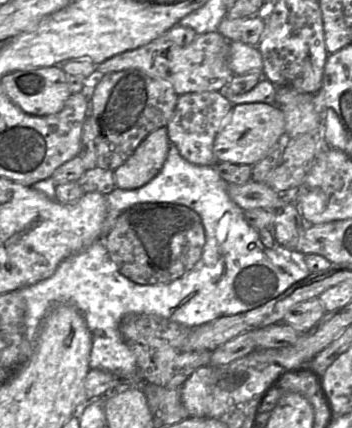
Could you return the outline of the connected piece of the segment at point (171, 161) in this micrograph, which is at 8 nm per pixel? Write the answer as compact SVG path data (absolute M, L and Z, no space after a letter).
M170 142L166 161L165 161L162 169L160 170L160 172L152 180L150 180L144 186L137 188L137 189L133 189L133 190L124 190L124 189L120 189L120 188L116 187L110 194L106 195L107 214L106 214L106 218L105 218L105 221L103 224L103 235L106 235L111 231L111 229L114 227L116 219L125 210L127 210L128 208L130 208L136 204L140 204L140 203L174 203L174 204L184 205L184 206L189 207L192 210L194 210L199 215L199 217L202 221L203 227L204 227L204 231L205 231L205 244L204 244L202 255L201 255L200 259L195 264L195 266L181 278L176 279L172 282L168 282L166 284L155 284L155 285L137 284L137 283L129 280L125 276L123 276L118 271L118 268L115 265L115 263L110 259L110 256L109 256L108 251L105 246L104 238L101 238L101 239L95 241L92 245L90 245L88 248L84 249L83 251L64 259L50 277L48 277L44 280L41 280L35 284L25 286L19 290L16 290L20 293L20 296L24 299L25 306L26 306L24 337L23 337L23 341L22 341L21 349L20 349L20 364L25 363L32 355L35 345L36 345L36 341L37 341L37 338L39 335L41 325L44 321L44 318L49 313L49 311L56 305L68 304L68 305L75 307L82 314L82 316L86 322L86 325L91 333L92 348L91 348L90 359L89 359L90 369L105 370L105 371L113 374L115 377L117 377L121 381L121 383L125 383L125 381L142 381L141 379L138 378L138 367L137 367L137 363L136 363L135 354L126 345L126 343L124 342L122 335L119 331L120 321L122 320L122 318L125 315L127 315L129 313L154 314L154 315L163 317L165 319L168 319L170 321L184 325L186 327L193 328L193 327L200 326L205 323L214 321L223 316L236 315L236 314L240 314L240 313L255 309L255 308L267 303L268 301L278 297L283 292L285 292L289 287L291 287L293 284L306 278L309 274L311 274L307 270L305 265L303 265L302 263L297 263L294 260L295 256L288 256L286 251L281 250L280 247L278 245L276 245L276 241L275 241L275 248L266 248L262 244L262 242L259 239L260 238L259 231L257 231L256 229L251 227L246 222L246 220L244 218L244 211L239 206L237 206L229 197L228 192L227 192L227 186L228 186L228 184L218 174L218 172L216 170L216 165L199 166L199 165L191 164L190 162L186 161L180 155L177 147Z

